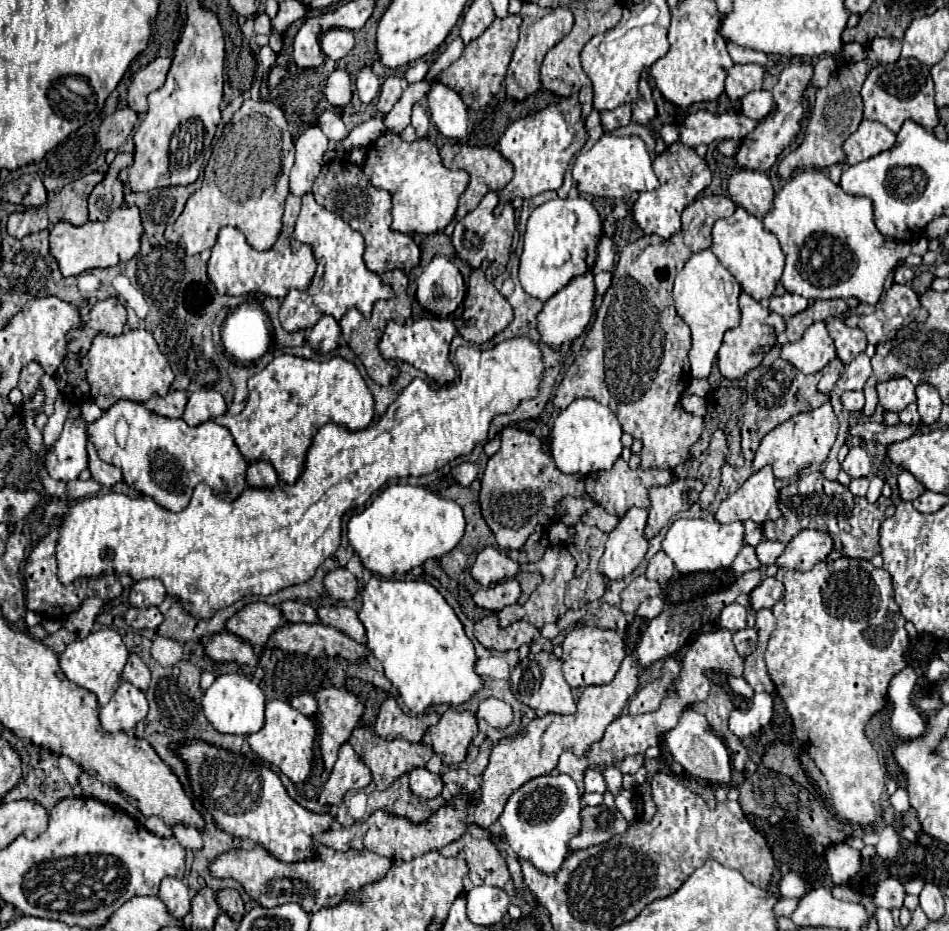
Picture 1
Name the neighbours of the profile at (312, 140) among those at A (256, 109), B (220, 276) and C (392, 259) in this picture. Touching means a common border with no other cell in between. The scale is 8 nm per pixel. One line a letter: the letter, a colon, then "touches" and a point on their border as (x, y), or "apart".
A: touches (291, 167)
B: touches (295, 194)
C: touches (316, 176)

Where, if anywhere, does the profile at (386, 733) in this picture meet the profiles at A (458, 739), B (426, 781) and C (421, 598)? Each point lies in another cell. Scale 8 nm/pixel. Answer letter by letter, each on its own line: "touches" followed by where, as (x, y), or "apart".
A: touches (429, 727)
B: apart
C: touches (420, 714)

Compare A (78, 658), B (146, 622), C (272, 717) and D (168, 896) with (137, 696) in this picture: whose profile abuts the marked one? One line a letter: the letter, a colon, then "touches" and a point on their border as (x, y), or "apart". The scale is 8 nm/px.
A: touches (113, 694)
B: apart
C: apart
D: apart

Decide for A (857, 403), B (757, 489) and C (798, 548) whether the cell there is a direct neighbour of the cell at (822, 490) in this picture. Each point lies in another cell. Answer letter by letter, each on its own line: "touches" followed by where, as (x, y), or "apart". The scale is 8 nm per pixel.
A: apart
B: touches (779, 510)
C: touches (814, 529)

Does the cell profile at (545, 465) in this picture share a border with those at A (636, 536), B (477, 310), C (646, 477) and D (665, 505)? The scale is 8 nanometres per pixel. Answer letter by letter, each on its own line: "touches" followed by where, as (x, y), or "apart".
A: apart
B: apart
C: touches (584, 485)
D: apart

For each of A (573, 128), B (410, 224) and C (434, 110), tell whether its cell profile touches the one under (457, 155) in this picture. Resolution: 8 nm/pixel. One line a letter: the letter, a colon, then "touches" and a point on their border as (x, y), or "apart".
A: touches (511, 166)
B: touches (455, 169)
C: touches (456, 141)

